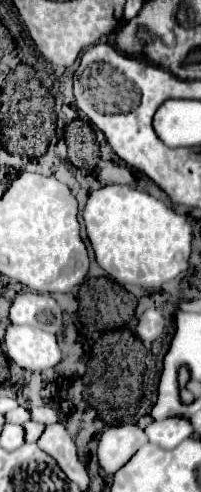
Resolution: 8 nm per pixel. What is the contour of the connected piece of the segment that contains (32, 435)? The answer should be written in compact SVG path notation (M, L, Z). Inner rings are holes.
M28 420L22 426L24 426L24 432L26 432L26 436L24 436L26 442L36 442L40 438L40 434L44 432L44 426L38 424L38 422L34 422L34 420Z

